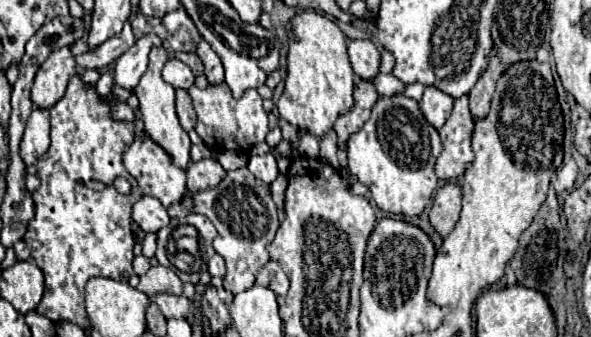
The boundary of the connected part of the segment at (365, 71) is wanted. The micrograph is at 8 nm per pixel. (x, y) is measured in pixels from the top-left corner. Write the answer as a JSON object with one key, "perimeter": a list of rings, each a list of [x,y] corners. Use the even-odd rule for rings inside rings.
{"perimeter":[[[350,39],[348,57],[360,79],[374,79],[380,73],[380,51],[370,39]]]}

